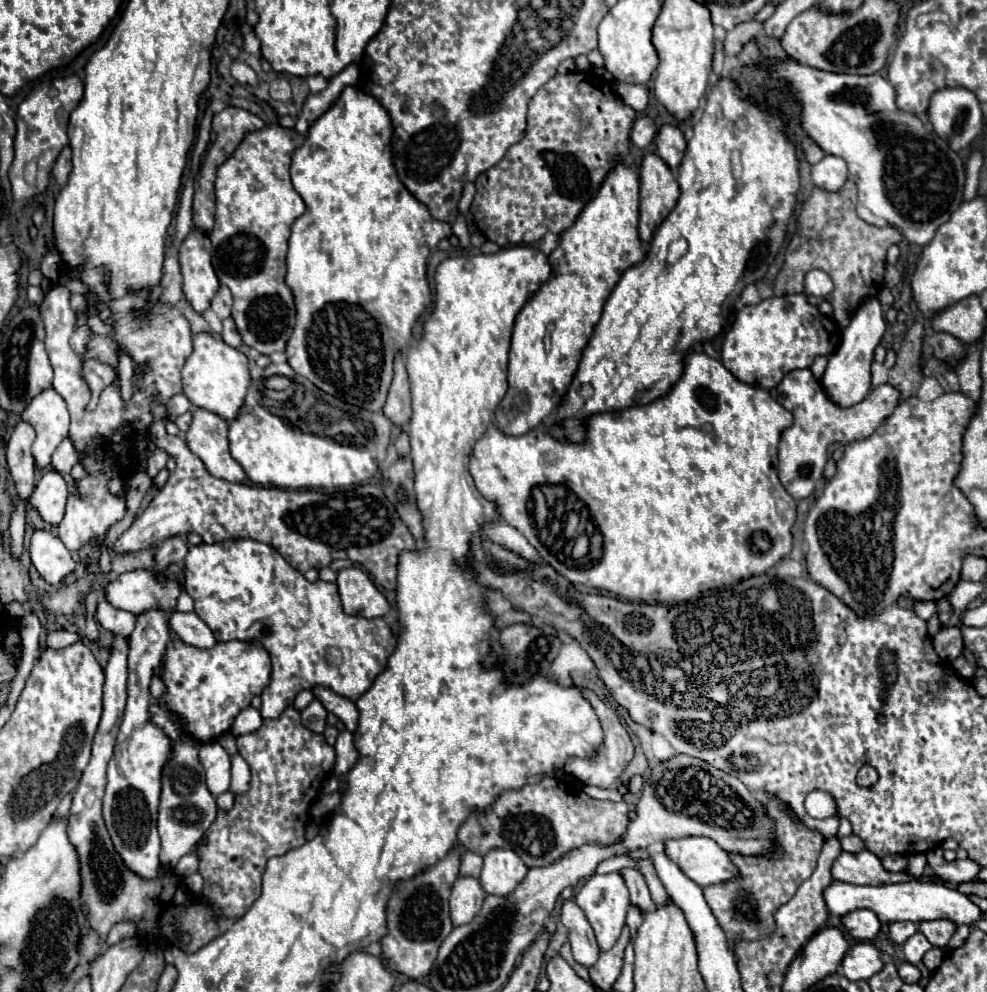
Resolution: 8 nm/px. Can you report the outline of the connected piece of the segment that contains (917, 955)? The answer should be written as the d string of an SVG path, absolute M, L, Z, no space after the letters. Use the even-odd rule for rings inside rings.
M917 932L915 936L911 936L911 938L905 942L905 946L903 946L903 954L905 954L907 962L911 962L913 966L917 966L923 976L929 976L929 974L931 974L931 972L925 968L925 964L923 964L923 954L929 952L931 948L933 948L933 944L931 944L921 932Z

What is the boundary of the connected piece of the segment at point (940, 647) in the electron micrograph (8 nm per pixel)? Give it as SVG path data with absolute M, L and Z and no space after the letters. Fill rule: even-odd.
M955 626L941 628L939 634L933 636L933 646L943 662L955 660L963 652L963 638L961 638L959 628L955 628Z

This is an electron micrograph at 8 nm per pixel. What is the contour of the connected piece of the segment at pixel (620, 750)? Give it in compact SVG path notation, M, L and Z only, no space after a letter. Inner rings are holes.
M583 690L585 698L593 704L599 720L601 720L601 726L603 726L603 732L605 732L605 740L603 740L603 746L597 750L597 756L587 760L587 758L569 758L567 764L565 764L565 772L569 776L575 776L577 780L581 780L583 784L587 786L599 786L599 788L611 788L617 778L621 776L621 772L627 768L627 764L631 762L633 758L633 742L627 734L627 730L623 728L623 724L619 722L617 714L613 712L613 708L609 708L595 692L591 690Z

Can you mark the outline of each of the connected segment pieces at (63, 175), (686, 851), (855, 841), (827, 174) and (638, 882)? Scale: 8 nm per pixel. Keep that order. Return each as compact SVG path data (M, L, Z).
M65 146L63 152L59 154L55 166L53 166L53 178L55 178L61 186L65 186L65 184L67 184L67 178L69 178L69 174L71 174L71 168L73 168L73 166L71 166L71 148Z
M705 836L667 840L665 852L693 882L703 888L739 878L739 868L731 862L729 854Z
M851 834L847 838L841 838L841 846L843 846L845 852L861 852L865 848L863 840L859 836L855 836L855 834Z
M827 154L819 164L811 168L811 178L817 188L837 192L847 180L847 164L843 158Z
M625 868L621 870L621 876L625 878L627 882L627 888L631 892L631 904L637 906L641 910L641 914L647 914L647 912L655 912L655 904L649 896L649 888L645 884L645 878L641 876L641 872L633 870L633 868Z

